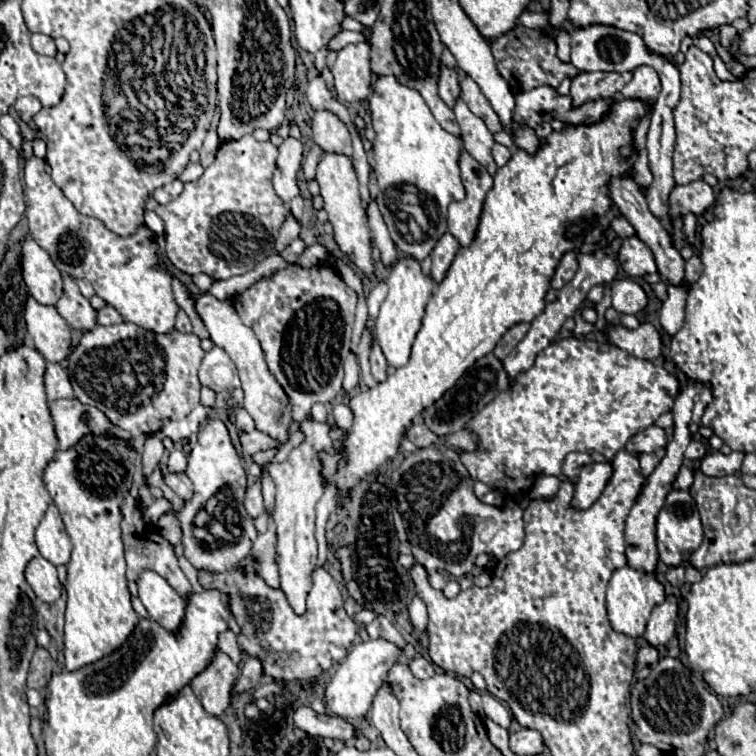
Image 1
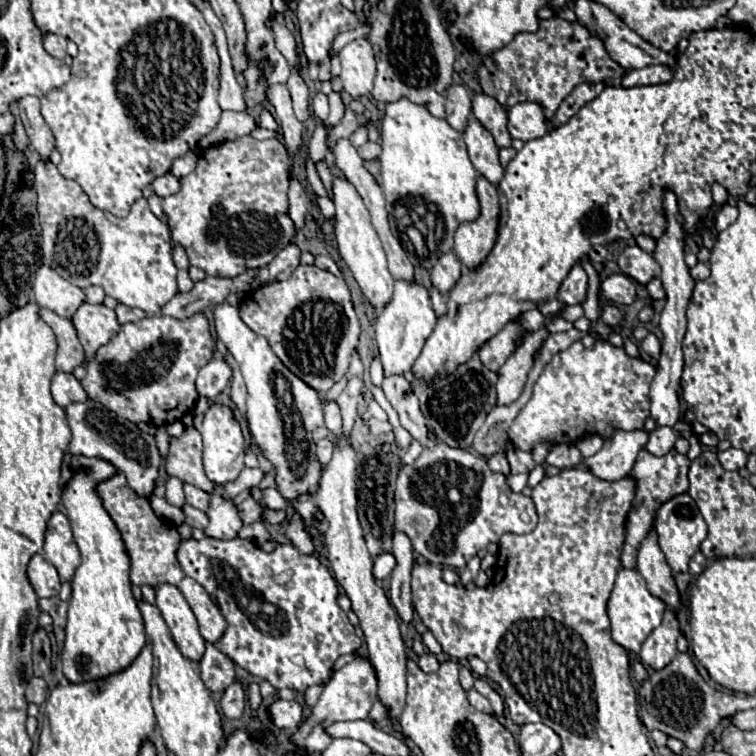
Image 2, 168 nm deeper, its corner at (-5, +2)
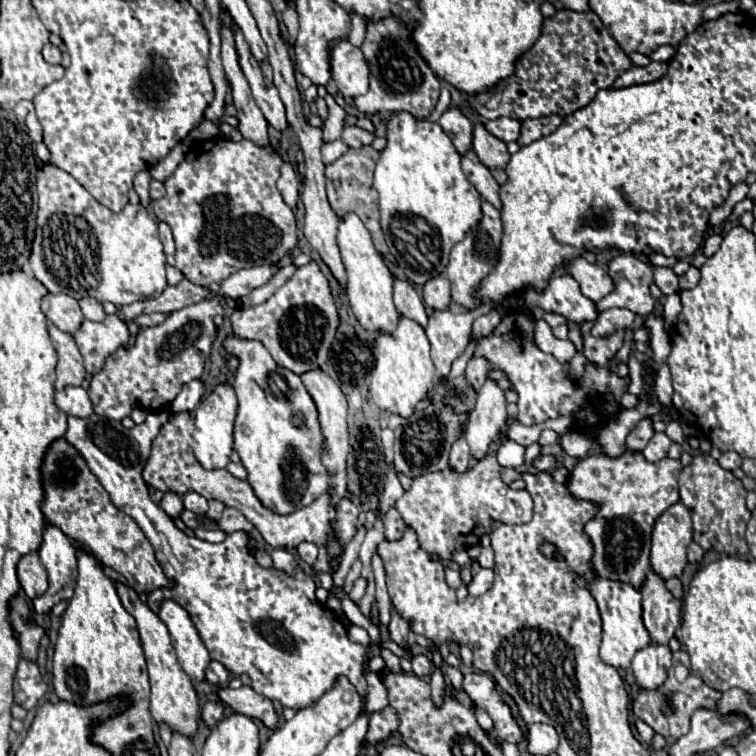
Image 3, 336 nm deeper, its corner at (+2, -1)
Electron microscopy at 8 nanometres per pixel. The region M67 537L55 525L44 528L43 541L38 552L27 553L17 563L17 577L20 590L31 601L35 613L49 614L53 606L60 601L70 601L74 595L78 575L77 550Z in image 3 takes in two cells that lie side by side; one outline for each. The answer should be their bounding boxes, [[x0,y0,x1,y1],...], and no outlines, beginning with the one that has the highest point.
[[31,525,78,614],[17,552,48,601]]

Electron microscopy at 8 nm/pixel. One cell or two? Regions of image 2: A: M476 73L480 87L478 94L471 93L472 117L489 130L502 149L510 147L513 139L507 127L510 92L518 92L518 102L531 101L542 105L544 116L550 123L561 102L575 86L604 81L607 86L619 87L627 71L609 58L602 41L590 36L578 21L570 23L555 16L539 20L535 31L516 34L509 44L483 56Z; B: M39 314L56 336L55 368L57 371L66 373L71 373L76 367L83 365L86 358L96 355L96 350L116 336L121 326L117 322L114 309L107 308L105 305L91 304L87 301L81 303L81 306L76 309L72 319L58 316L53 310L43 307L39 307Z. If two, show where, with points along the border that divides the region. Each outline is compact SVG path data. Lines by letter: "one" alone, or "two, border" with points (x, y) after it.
A: two, border (479, 90), (493, 96), (506, 109)
B: two, border (71, 319), (79, 344), (86, 357)

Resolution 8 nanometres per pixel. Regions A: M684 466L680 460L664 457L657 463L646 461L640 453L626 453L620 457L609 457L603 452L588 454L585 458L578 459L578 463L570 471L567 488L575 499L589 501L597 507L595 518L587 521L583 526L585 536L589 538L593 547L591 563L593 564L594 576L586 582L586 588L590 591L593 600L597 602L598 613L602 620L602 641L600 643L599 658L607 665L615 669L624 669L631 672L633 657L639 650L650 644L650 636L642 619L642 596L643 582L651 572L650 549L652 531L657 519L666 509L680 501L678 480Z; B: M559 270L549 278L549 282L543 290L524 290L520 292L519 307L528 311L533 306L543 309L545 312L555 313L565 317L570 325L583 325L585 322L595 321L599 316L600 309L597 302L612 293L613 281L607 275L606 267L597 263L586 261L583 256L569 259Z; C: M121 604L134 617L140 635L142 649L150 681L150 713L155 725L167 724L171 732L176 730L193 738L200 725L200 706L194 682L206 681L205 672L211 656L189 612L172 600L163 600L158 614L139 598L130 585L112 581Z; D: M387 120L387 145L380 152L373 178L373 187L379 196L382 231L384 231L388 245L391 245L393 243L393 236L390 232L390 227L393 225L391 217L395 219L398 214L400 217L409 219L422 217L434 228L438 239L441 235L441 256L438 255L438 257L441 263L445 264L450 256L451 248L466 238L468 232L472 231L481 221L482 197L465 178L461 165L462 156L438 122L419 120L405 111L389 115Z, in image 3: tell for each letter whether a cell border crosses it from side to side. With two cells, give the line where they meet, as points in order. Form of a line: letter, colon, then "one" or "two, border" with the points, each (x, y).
A: two, border (594, 574), (596, 573), (604, 578), (620, 580), (631, 584), (639, 590)
B: two, border (562, 270), (576, 282), (578, 288), (586, 296), (596, 302)
C: two, border (158, 614), (158, 618), (165, 625), (170, 635), (178, 664), (193, 682)
D: one

